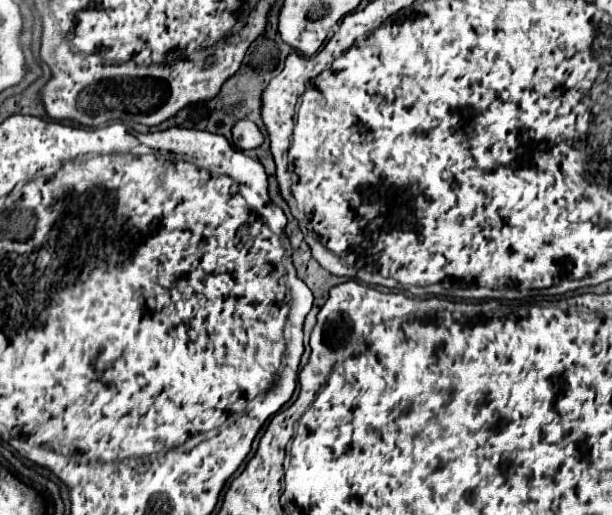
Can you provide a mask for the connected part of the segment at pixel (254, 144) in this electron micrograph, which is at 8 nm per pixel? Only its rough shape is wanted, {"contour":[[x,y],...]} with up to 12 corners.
{"contour":[[249,119],[233,127],[233,143],[241,151],[261,147],[263,133]]}

